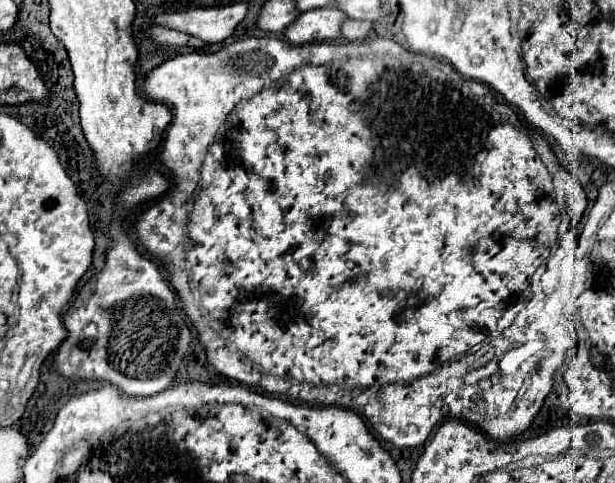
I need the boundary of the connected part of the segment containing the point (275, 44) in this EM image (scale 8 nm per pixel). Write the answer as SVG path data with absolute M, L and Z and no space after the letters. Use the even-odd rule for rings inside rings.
M277 37L243 39L243 41L235 41L235 43L231 43L231 45L225 45L225 47L219 49L219 51L217 51L217 53L187 53L187 55L177 55L177 57L173 57L173 59L163 61L159 67L155 67L155 69L145 77L143 89L145 89L145 93L147 93L147 97L151 97L153 101L159 101L159 103L163 103L163 105L173 105L173 119L171 119L171 123L169 123L163 149L161 149L161 153L159 153L159 157L157 157L157 161L167 169L167 175L171 175L173 185L171 185L171 189L167 189L167 193L165 193L163 197L159 197L157 201L153 201L153 203L147 205L145 209L141 209L141 211L137 213L137 219L135 219L135 225L133 225L139 243L141 243L151 255L155 255L155 257L165 265L165 269L167 269L167 273L169 273L171 287L175 289L175 293L177 293L179 299L181 299L181 309L187 313L187 317L193 321L193 325L195 325L195 329L197 329L197 333L199 333L199 341L201 341L203 347L205 347L207 361L209 361L219 373L223 373L223 375L227 375L227 377L235 377L235 379L241 381L241 383L249 383L249 385L263 387L263 389L269 391L269 393L281 393L281 395L287 395L287 397L291 397L291 399L303 401L303 403L307 403L307 405L323 405L323 407L333 405L333 407L345 407L345 409L351 409L351 411L355 411L355 413L361 413L361 415L373 425L373 429L381 435L381 439L391 441L395 447L417 447L417 445L425 443L427 437L431 435L431 431L435 429L435 425L447 421L447 417L451 417L451 419L461 419L461 421L465 421L465 423L475 423L485 435L489 435L489 437L495 439L495 441L507 441L507 439L511 439L511 437L521 435L523 431L527 431L527 429L531 427L533 419L537 417L539 409L543 407L545 397L549 395L549 391L551 391L551 387L553 387L553 376L555 376L553 365L557 367L557 361L559 361L559 359L561 359L561 363L563 363L565 351L569 349L569 339L559 339L559 341L563 341L563 343L557 343L557 345L555 345L555 343L545 345L541 351L537 351L537 353L531 355L525 363L521 363L521 367L519 367L517 373L501 377L501 381L499 381L497 385L491 385L489 389L479 389L479 385L465 385L465 383L463 383L463 377L465 377L467 369L471 369L471 365L481 357L481 353L483 353L485 349L481 349L477 355L469 355L469 357L465 357L465 359L461 359L461 361L451 361L451 363L447 363L447 361L449 361L451 357L461 355L461 353L467 353L467 351L473 349L475 345L483 343L483 341L497 329L497 321L503 317L503 313L505 313L511 305L515 305L517 301L521 301L521 299L527 297L529 285L531 285L531 277L533 277L533 273L535 273L542 264L547 262L553 247L557 243L558 227L562 219L567 219L567 215L570 218L571 225L571 231L569 231L569 233L573 233L573 229L575 229L575 233L577 233L577 225L581 223L581 217L583 217L585 207L587 207L587 197L585 197L585 191L581 189L581 185L573 179L573 175L561 167L557 157L553 155L553 151L551 151L547 139L537 131L534 131L536 133L533 133L531 137L527 135L527 129L525 129L525 125L519 121L519 117L517 117L517 113L513 111L513 107L509 107L501 97L497 97L495 93L491 93L491 89L489 89L487 85L463 77L463 75L457 73L449 63L439 65L441 59L427 57L427 55L419 55L419 53L411 53L411 51L403 49L399 43L397 43L397 53L393 53L393 51L391 51L391 53L367 53L367 55L349 57L349 59L345 59L345 57L347 57L347 43L345 43L345 45L337 45L335 42L322 41L320 43L307 43L307 45L291 45L291 43L287 43L287 41L283 41L283 39L277 39ZM291 173L295 173L295 189L293 189L293 187L287 187L287 189L285 189L283 185L291 185ZM191 197L195 197L195 199L193 199L193 205L191 205L191 217L187 217L187 241L183 241L183 243L185 243L183 263L179 263L179 261L181 261L181 245L175 243L175 245L169 245L169 247L165 245L163 249L157 247L157 239L155 239L155 215L151 217L149 211L157 211L157 207L173 207L173 201L191 201ZM177 263L179 263L179 269L183 269L185 275L183 275L183 273L181 273L181 275L177 273ZM187 275L189 275L189 281L193 281L193 285L195 285L195 289L197 289L197 293L199 293L199 303L201 303L201 307L207 311L207 315L209 315L213 321L219 321L219 323L221 323L223 333L227 333L227 341L229 341L247 361L251 361L251 363L259 365L261 369L265 369L265 371L267 371L265 375L263 375L263 371L259 371L257 367L245 365L245 361L239 361L239 363L235 365L235 369L233 369L233 351L229 351L229 347L225 345L225 341L221 339L221 335L219 335L211 325L205 325L203 315L201 315L201 309L199 309L199 305L197 305L197 301L195 301L195 293L191 293L191 285L187 285Z

